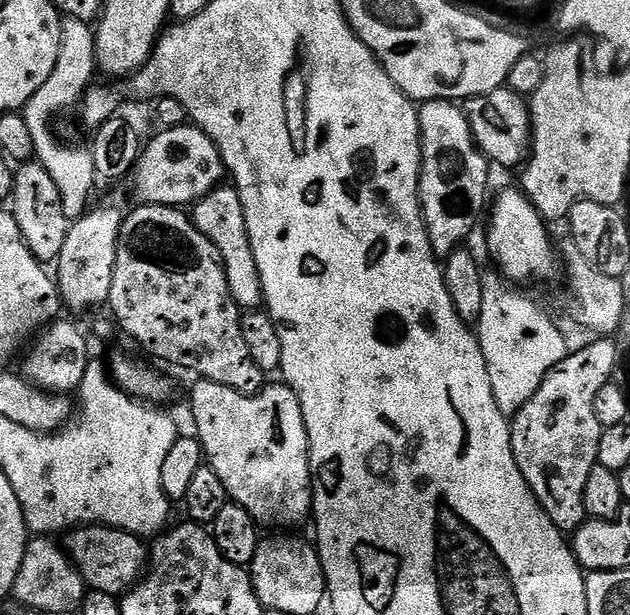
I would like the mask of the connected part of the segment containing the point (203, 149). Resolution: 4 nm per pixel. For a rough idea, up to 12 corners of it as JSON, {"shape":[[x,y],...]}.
{"shape":[[198,126],[161,130],[131,175],[141,204],[188,207],[222,185]]}

